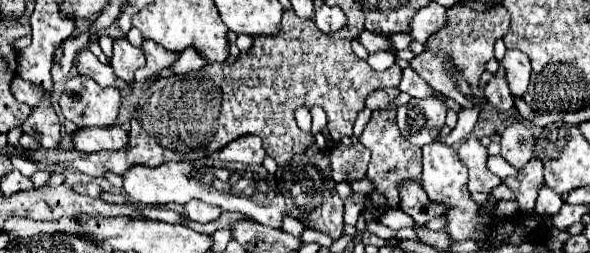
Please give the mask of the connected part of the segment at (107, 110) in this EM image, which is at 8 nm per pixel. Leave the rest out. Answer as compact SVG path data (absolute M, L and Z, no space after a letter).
M88 76L70 78L60 96L60 108L66 120L78 128L112 126L122 106L118 88L102 88Z

